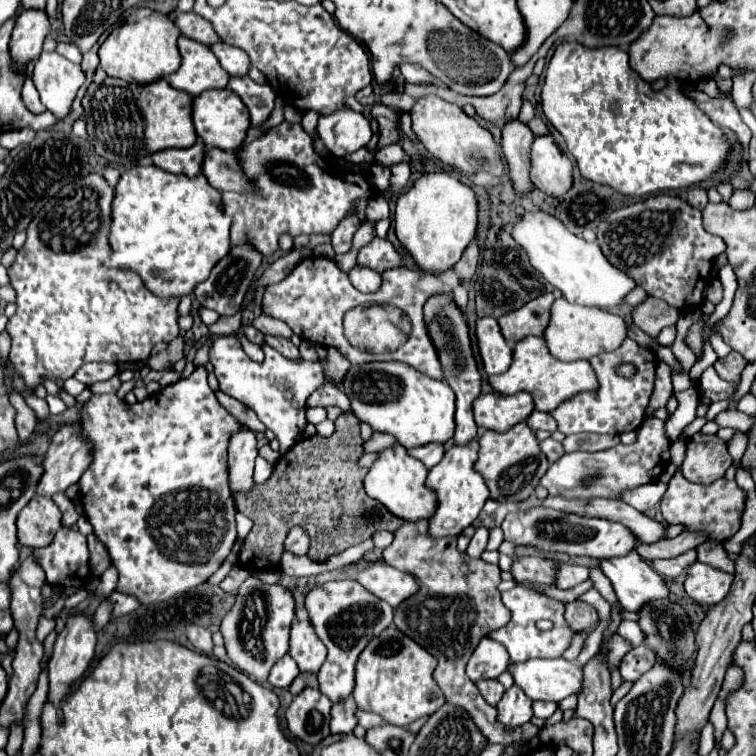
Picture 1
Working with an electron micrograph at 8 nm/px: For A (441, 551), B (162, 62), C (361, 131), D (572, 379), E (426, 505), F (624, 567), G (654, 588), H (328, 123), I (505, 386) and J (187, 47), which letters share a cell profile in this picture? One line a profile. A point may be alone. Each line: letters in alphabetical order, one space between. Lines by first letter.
A
B
C H
D I
E
F G
J

